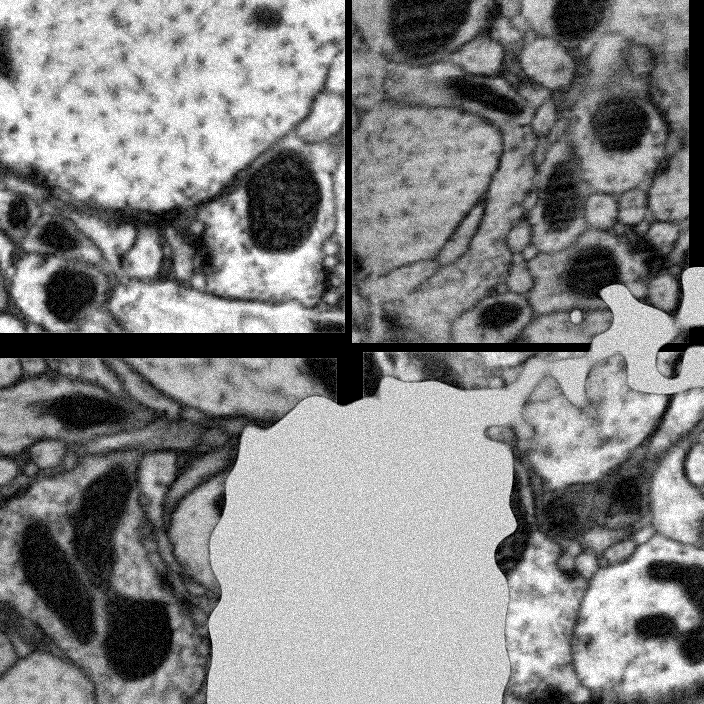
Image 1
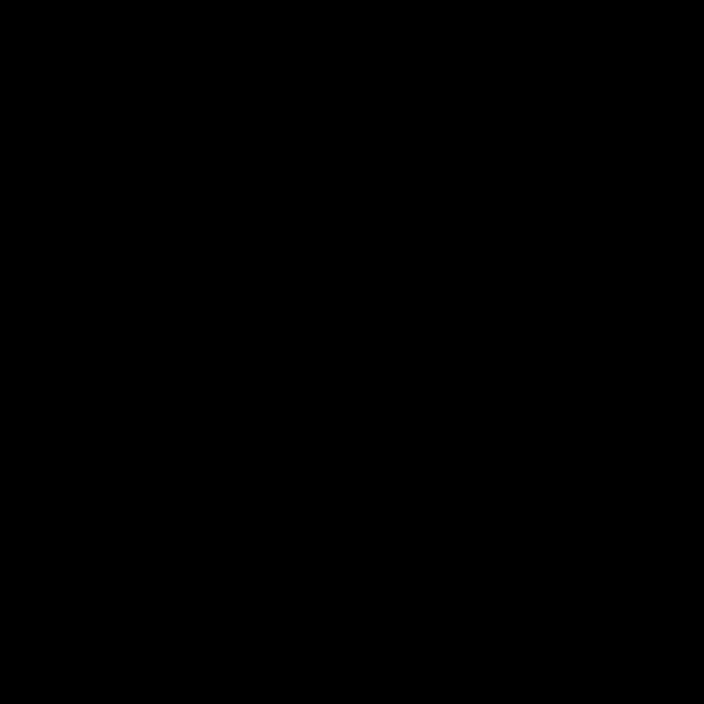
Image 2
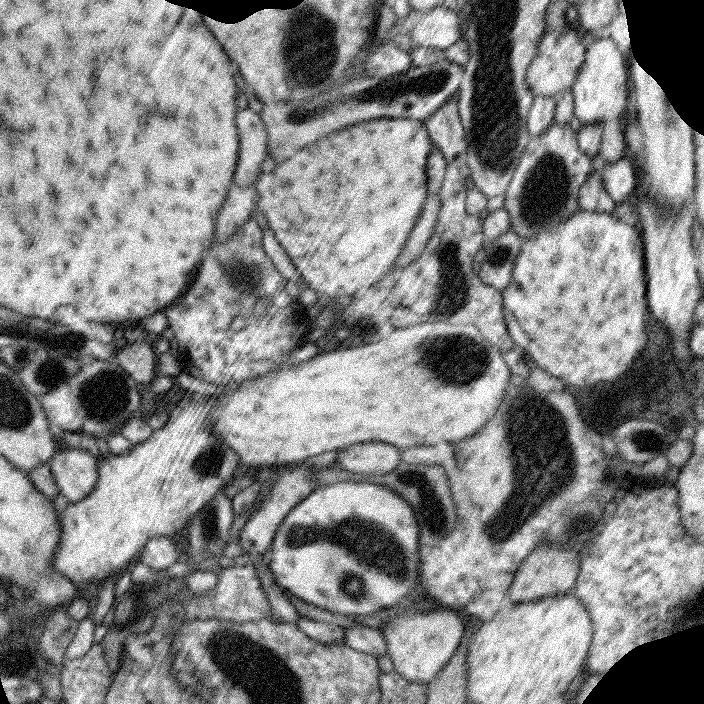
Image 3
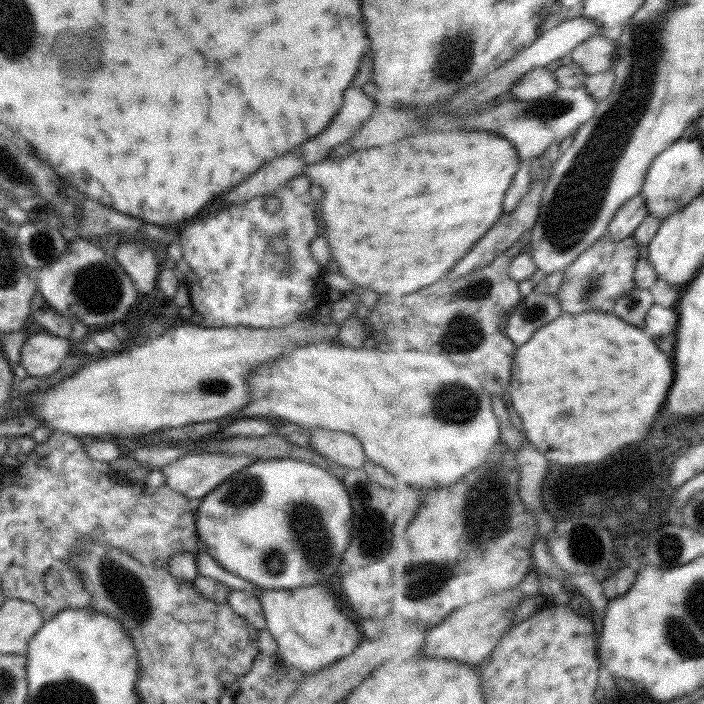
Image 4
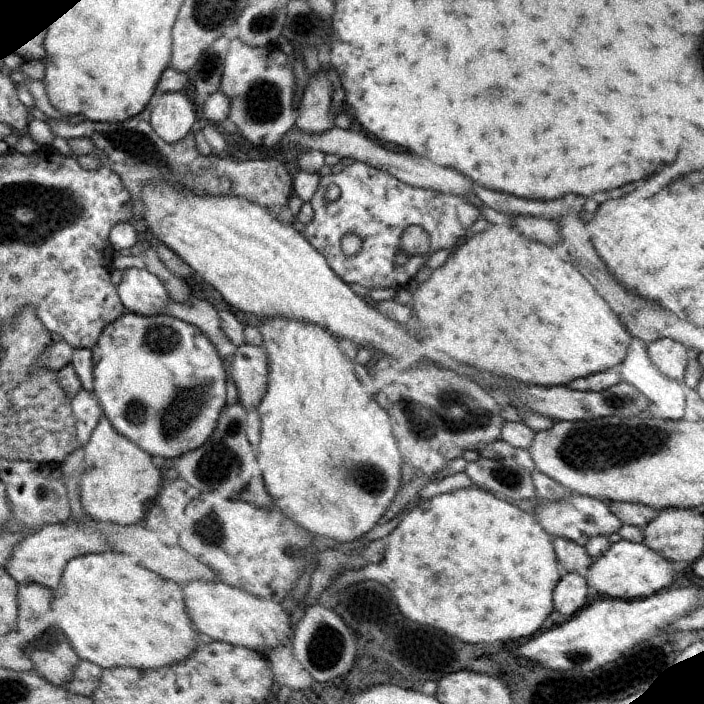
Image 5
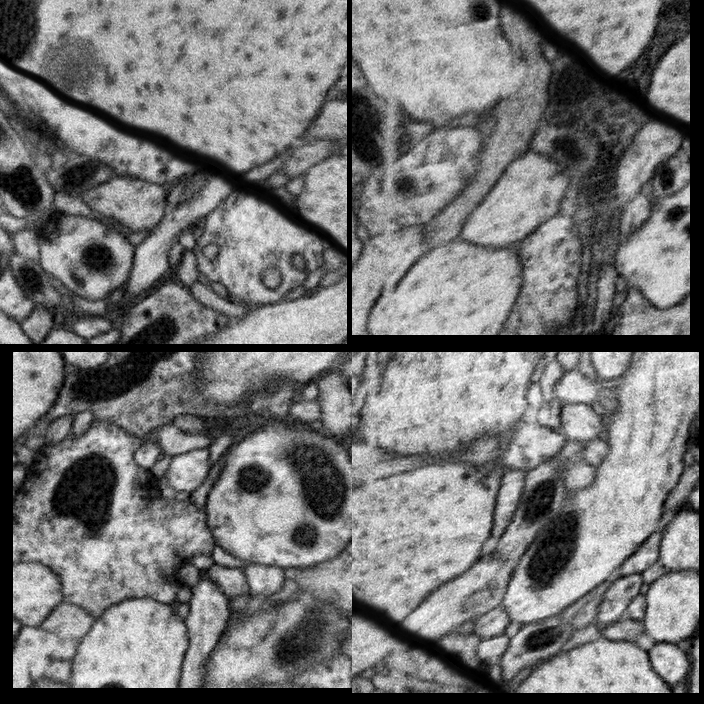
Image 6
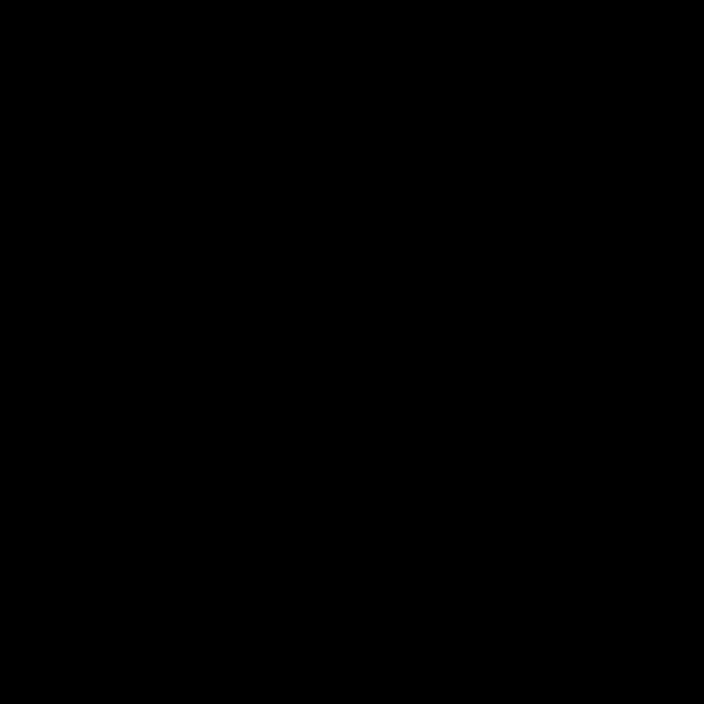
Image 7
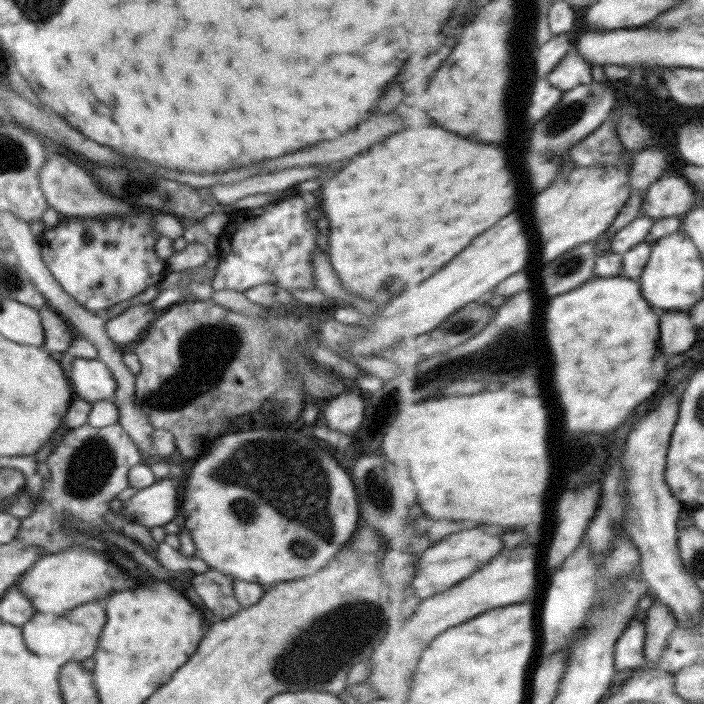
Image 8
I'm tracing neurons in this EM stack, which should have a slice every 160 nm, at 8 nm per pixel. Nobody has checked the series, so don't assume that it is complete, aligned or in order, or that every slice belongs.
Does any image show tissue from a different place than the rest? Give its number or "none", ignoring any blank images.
none

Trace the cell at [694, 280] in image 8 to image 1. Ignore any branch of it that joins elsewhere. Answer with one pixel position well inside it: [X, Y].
[679, 191]

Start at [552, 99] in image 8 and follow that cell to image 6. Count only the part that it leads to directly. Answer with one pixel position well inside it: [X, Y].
[534, 445]

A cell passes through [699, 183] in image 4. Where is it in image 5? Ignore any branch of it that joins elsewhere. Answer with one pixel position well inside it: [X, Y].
[674, 537]

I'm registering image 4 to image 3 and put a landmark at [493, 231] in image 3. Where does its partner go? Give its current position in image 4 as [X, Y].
[531, 296]

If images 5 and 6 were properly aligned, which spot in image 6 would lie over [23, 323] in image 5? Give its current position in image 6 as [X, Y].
[160, 587]

